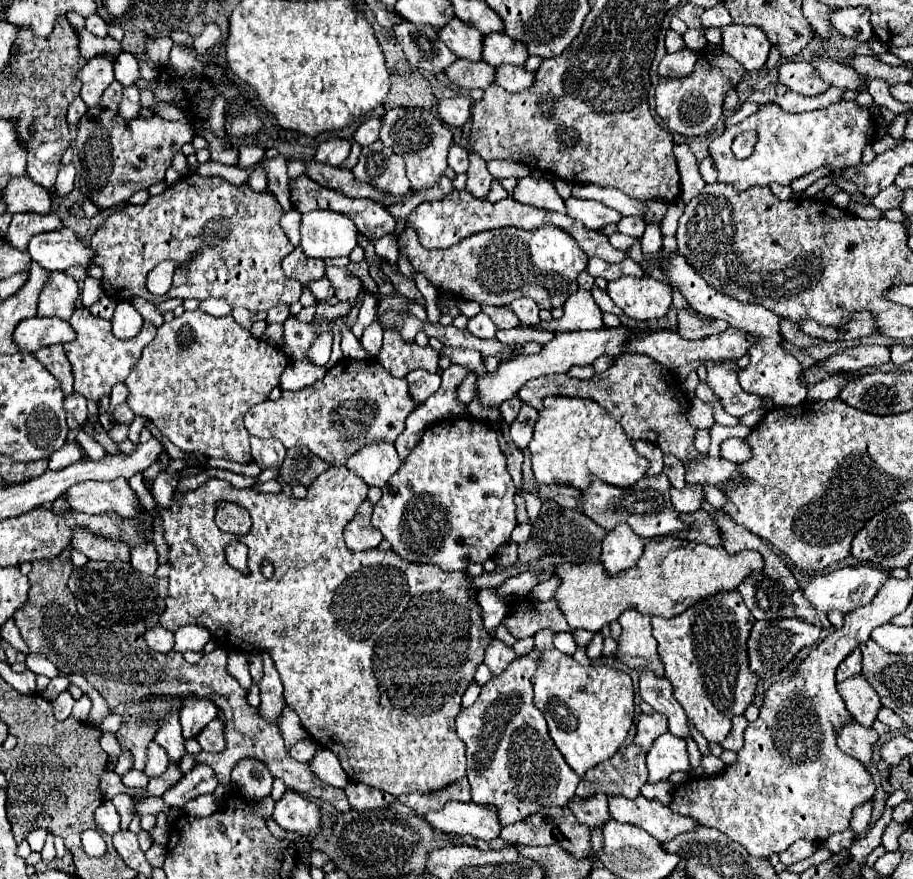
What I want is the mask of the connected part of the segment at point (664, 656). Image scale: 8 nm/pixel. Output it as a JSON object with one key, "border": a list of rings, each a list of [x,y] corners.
{"border":[[[738,590],[714,594],[690,606],[684,614],[674,616],[670,620],[656,618],[656,616],[652,618],[652,636],[658,642],[660,662],[664,664],[664,676],[674,688],[674,698],[686,710],[688,720],[694,724],[694,728],[710,744],[720,744],[732,728],[732,722],[730,722],[732,716],[742,716],[746,708],[754,702],[754,688],[756,688],[758,676],[748,670],[748,654],[746,654],[746,638],[750,634],[752,622],[754,618],[748,612],[746,604],[742,602],[742,596]]]}

